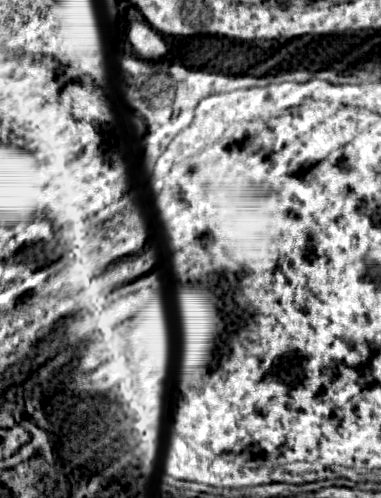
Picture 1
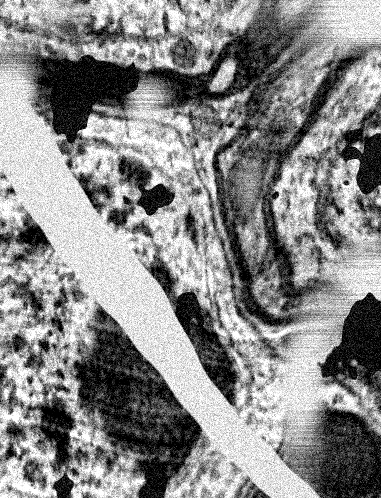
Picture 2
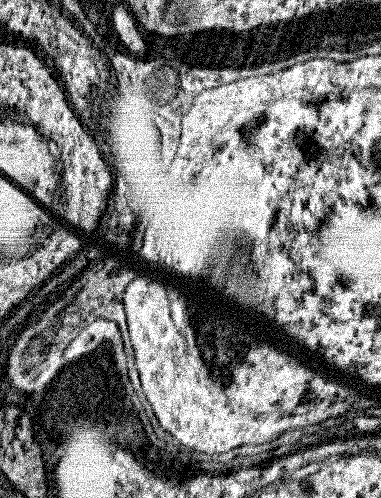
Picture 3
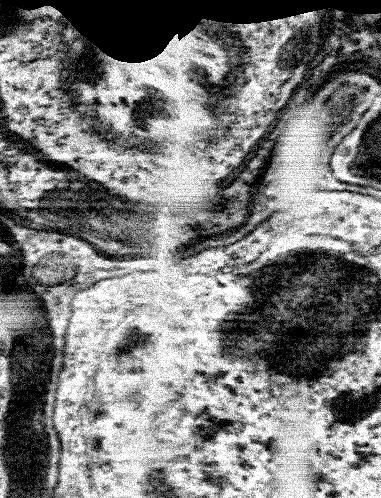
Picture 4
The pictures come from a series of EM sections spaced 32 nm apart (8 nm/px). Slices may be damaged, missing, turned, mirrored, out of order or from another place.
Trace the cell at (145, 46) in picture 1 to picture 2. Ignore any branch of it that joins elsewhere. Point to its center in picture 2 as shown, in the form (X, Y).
(223, 76)

